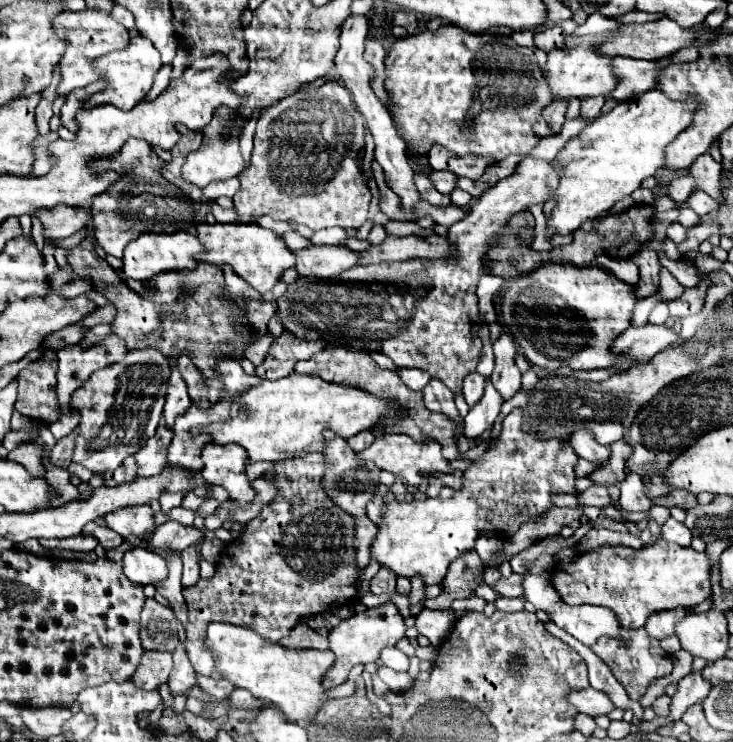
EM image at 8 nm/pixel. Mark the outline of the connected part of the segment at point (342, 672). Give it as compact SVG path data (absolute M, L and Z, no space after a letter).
M392 603L374 607L374 609L366 609L348 619L342 619L340 625L332 627L332 631L328 633L328 649L334 653L336 659L334 659L332 667L324 673L322 685L336 687L336 685L344 683L344 679L348 677L348 673L354 665L358 665L358 663L366 665L366 663L376 661L384 647L394 647L404 637L404 631L406 631L404 619L400 617L398 609Z

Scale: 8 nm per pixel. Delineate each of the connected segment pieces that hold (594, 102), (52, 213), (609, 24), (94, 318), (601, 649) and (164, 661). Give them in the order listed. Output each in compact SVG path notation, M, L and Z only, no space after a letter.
M596 97L596 99L582 99L582 105L580 105L580 119L584 121L594 121L598 115L600 115L600 109L604 105L604 97Z
M56 205L52 209L38 209L34 215L44 225L46 239L66 239L82 229L82 225L90 225L92 215L88 209L76 209L68 205Z
M593 13L589 15L583 25L579 25L571 34L575 37L602 34L606 31L615 30L619 28L620 24L617 21L609 20L608 17L600 15L600 13Z
M108 303L108 305L104 305L104 307L96 309L94 313L86 315L84 319L80 319L78 325L82 325L82 327L88 329L88 327L94 327L94 325L98 325L98 323L112 323L112 321L114 321L114 315L116 315L116 309Z
M644 629L628 631L622 639L604 635L592 645L592 651L610 667L610 671L614 673L618 683L626 689L632 701L638 701L646 693L650 683L672 673L672 659L664 653L664 649L660 647L660 641L652 639Z
M146 651L138 663L138 669L132 675L132 681L140 689L158 689L168 681L172 671L172 653Z

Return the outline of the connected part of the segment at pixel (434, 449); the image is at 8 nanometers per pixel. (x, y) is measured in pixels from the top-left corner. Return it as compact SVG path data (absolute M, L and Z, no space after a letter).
M382 435L382 437L376 437L370 447L366 447L364 451L360 451L356 455L356 459L358 461L374 461L374 465L378 469L384 469L384 471L390 471L392 475L402 477L408 485L420 485L422 483L422 477L420 477L422 471L426 471L428 477L430 477L432 471L442 471L442 473L452 471L450 463L442 457L440 445L436 441L416 443L408 435Z

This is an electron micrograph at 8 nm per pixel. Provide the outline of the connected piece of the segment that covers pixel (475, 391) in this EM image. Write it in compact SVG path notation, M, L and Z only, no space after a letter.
M472 373L472 375L468 375L468 379L464 379L464 399L470 407L482 399L484 385L486 385L486 377L482 377L478 373Z

